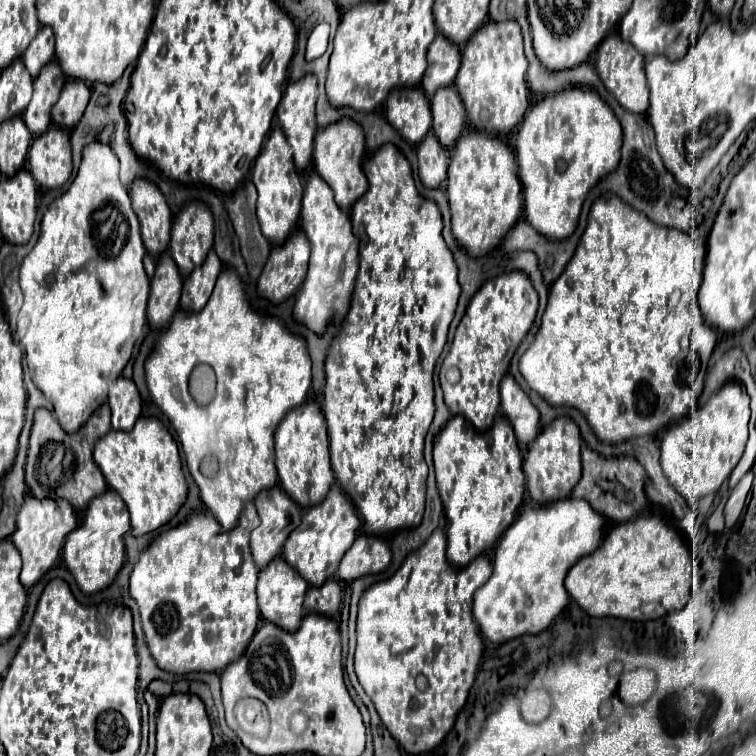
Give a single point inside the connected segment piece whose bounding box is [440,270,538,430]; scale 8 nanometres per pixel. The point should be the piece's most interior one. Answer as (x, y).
(499, 315)

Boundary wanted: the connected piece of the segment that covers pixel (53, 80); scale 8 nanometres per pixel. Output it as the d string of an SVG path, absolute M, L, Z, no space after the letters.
M56 60L48 62L42 68L42 72L34 78L34 96L28 108L22 112L22 118L34 136L46 132L46 128L52 124L50 108L58 100L64 82L66 76L62 74L62 68Z

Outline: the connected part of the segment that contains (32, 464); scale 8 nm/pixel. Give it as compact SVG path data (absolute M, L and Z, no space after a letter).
M102 404L94 416L74 434L62 430L54 414L46 408L36 410L32 434L30 434L30 448L28 448L28 462L26 462L26 484L30 494L38 498L64 498L76 510L84 510L88 502L106 490L106 480L98 466L92 460L92 450L98 438L110 432L110 408Z

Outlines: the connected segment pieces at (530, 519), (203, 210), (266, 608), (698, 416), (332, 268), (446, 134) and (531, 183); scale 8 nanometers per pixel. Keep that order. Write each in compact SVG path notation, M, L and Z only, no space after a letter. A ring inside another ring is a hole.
M564 498L554 504L538 504L538 506L524 506L514 524L502 534L494 562L492 562L492 576L488 582L476 590L474 594L474 620L480 626L484 638L500 644L512 640L522 634L538 634L552 626L554 618L564 610L568 604L568 594L564 588L566 572L586 554L592 554L602 542L602 526L604 516L594 512L586 500Z
M190 202L178 212L172 224L170 254L176 260L182 276L188 276L204 262L214 244L212 212L202 202Z
M282 556L274 562L270 562L266 568L260 570L258 576L258 584L256 584L256 594L258 594L258 608L262 618L272 620L274 624L294 632L300 626L300 620L304 616L304 592L308 590L306 580L302 580L302 576L298 576L298 572L294 572L294 568L286 568L286 564L282 564Z
M730 380L722 388L718 388L708 398L708 402L698 408L698 412L662 430L660 466L676 492L682 494L692 508L696 508L702 496L716 492L742 458L750 420L748 402L750 398L744 384L738 380Z
M312 170L304 182L304 198L300 212L302 228L312 244L310 270L294 306L294 318L314 332L322 332L326 322L336 316L340 320L350 304L354 280L358 272L358 238L352 232L350 216L336 204L332 188Z
M454 86L440 88L432 100L432 116L434 116L434 134L442 146L452 148L466 124L466 110L462 108L462 100L458 100L458 92Z
M564 88L564 92L554 92L542 100L538 100L530 110L528 114L524 116L524 120L520 122L518 130L516 130L516 160L518 160L518 176L520 176L520 182L522 182L522 192L524 192L524 214L526 214L526 220L538 230L542 232L544 236L550 236L550 240L556 240L556 238L566 238L574 232L576 228L576 222L578 222L578 216L580 216L580 210L582 210L582 204L584 204L584 198L588 194L588 190L600 180L604 178L608 172L612 172L616 166L618 166L618 152L620 152L620 144L622 144L622 128L614 116L614 112L610 110L610 106L598 96L598 92L594 90L584 90L584 88Z

